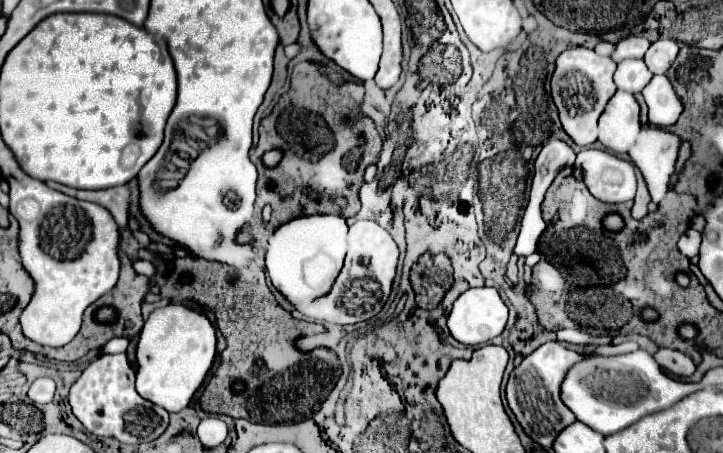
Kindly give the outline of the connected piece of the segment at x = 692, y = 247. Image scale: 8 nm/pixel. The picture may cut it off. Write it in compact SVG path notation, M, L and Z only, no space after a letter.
M689 228L687 233L679 239L679 249L689 259L693 259L699 253L699 245L701 245L701 233L692 228Z

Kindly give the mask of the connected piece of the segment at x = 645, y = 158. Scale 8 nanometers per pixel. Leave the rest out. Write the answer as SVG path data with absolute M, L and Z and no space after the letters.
M641 125L639 139L627 151L633 165L643 173L651 201L659 204L669 189L669 179L675 175L675 163L681 147L681 137L669 129Z

